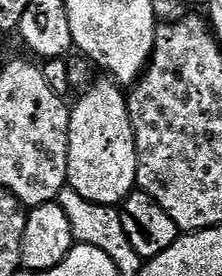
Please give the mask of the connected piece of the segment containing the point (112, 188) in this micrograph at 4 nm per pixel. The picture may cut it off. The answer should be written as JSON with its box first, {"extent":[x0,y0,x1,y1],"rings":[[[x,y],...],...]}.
{"extent":[68,81,137,207],"rings":[[[93,81],[81,93],[85,94],[77,100],[76,107],[74,105],[71,107],[68,115],[68,186],[86,200],[103,206],[119,207],[124,198],[131,194],[137,185],[136,137],[128,115],[128,99],[125,91],[120,91],[123,89],[115,81],[107,81]]]}

